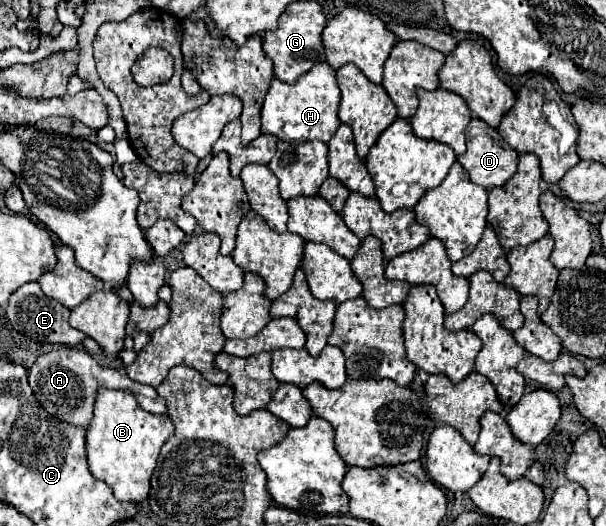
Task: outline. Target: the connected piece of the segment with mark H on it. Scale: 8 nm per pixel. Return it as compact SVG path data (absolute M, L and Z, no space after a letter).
M325 63L315 65L311 71L301 75L293 85L279 79L271 81L267 97L261 109L261 133L275 135L277 139L294 144L319 139L327 143L339 123L339 87L335 83L335 71L325 67Z

